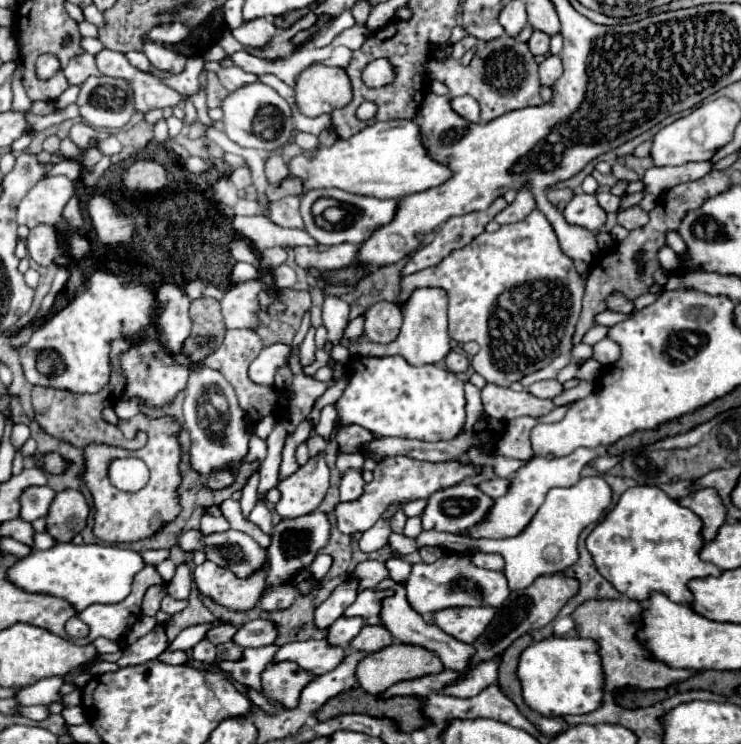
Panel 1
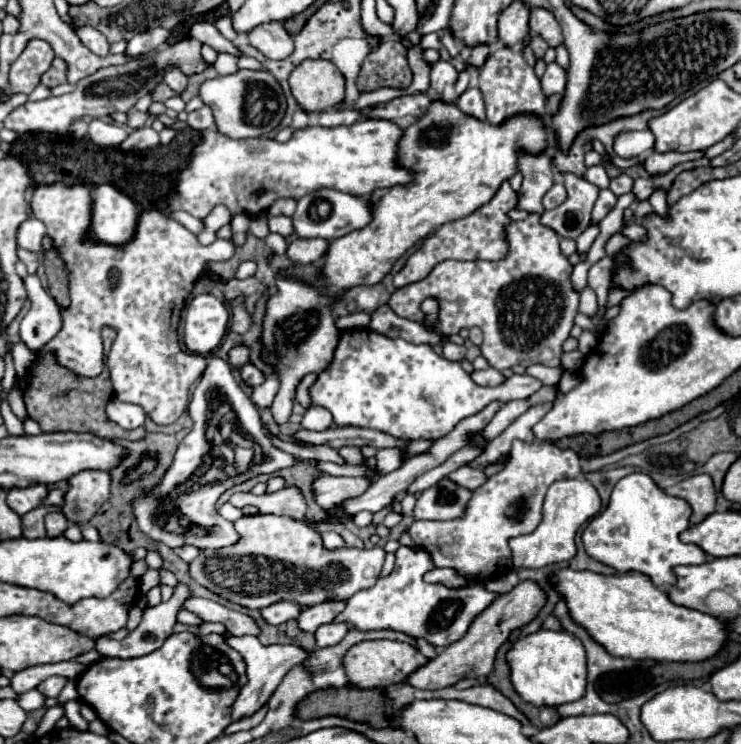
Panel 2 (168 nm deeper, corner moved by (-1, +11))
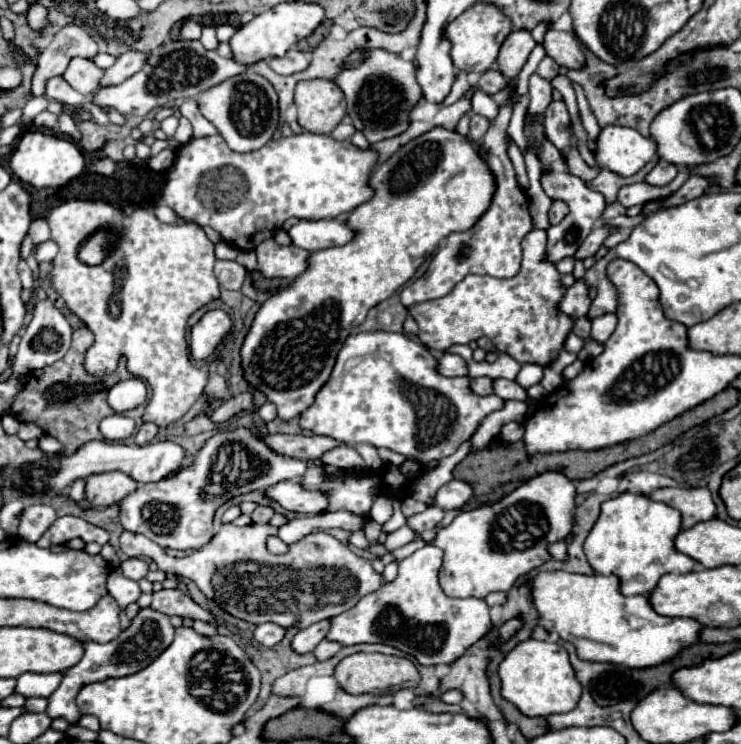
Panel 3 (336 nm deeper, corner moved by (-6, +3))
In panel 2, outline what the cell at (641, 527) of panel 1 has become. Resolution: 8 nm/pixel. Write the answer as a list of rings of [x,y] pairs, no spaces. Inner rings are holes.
[[[630,474],[614,486],[602,516],[594,516],[582,532],[582,542],[594,560],[612,566],[620,574],[642,572],[658,588],[666,588],[676,584],[676,566],[706,562],[702,548],[680,540],[680,532],[690,528],[690,516],[692,508],[686,500],[666,494],[648,474]]]

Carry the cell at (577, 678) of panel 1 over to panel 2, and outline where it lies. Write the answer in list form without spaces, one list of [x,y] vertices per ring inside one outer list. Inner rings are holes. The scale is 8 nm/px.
[[[538,630],[520,638],[508,652],[508,664],[516,692],[534,706],[560,706],[576,702],[586,694],[586,650],[568,632]]]

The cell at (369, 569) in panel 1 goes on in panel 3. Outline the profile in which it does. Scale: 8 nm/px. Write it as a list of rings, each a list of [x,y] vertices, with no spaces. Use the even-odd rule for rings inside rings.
[[[225,524],[225,526],[221,526],[221,530],[213,536],[213,540],[207,546],[193,550],[183,558],[167,556],[161,550],[161,546],[157,546],[155,542],[151,542],[145,536],[139,536],[135,532],[123,532],[119,542],[121,542],[121,550],[129,558],[147,556],[147,558],[155,560],[159,570],[163,570],[167,576],[179,574],[179,576],[193,580],[207,598],[217,602],[231,616],[241,618],[249,624],[273,622],[283,628],[291,628],[291,626],[307,628],[315,622],[329,620],[329,618],[353,608],[365,594],[375,592],[383,584],[383,576],[373,570],[371,562],[355,556],[345,544],[341,544],[337,538],[333,538],[325,532],[313,532],[313,534],[305,536],[297,544],[291,544],[289,552],[281,554],[281,556],[271,554],[265,546],[267,536],[271,536],[275,532],[277,532],[277,528],[273,528],[269,524],[249,524],[245,528],[239,528],[235,524]]]

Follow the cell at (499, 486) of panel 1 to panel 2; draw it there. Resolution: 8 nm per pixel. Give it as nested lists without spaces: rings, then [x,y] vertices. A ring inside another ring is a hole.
[[[462,466],[462,468],[454,470],[448,478],[454,480],[456,484],[462,484],[464,488],[470,488],[470,490],[476,490],[478,486],[482,486],[488,480],[488,476],[484,474],[484,470],[470,468],[470,466]]]

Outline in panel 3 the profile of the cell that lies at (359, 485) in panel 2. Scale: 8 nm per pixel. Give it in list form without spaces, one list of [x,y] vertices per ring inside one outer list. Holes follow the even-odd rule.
[[[279,482],[267,488],[265,496],[289,512],[315,516],[327,510],[327,496],[323,496],[323,492],[303,492],[297,482]]]

